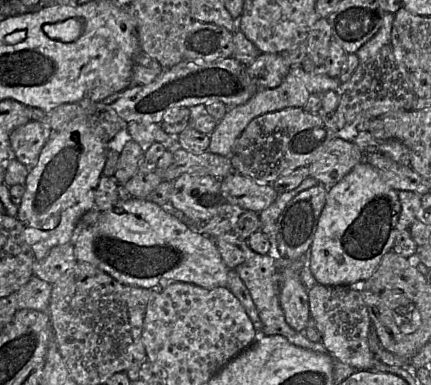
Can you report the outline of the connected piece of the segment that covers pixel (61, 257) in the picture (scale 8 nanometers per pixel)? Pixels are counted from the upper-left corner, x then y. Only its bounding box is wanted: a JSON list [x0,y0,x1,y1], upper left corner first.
[33,242,77,285]

